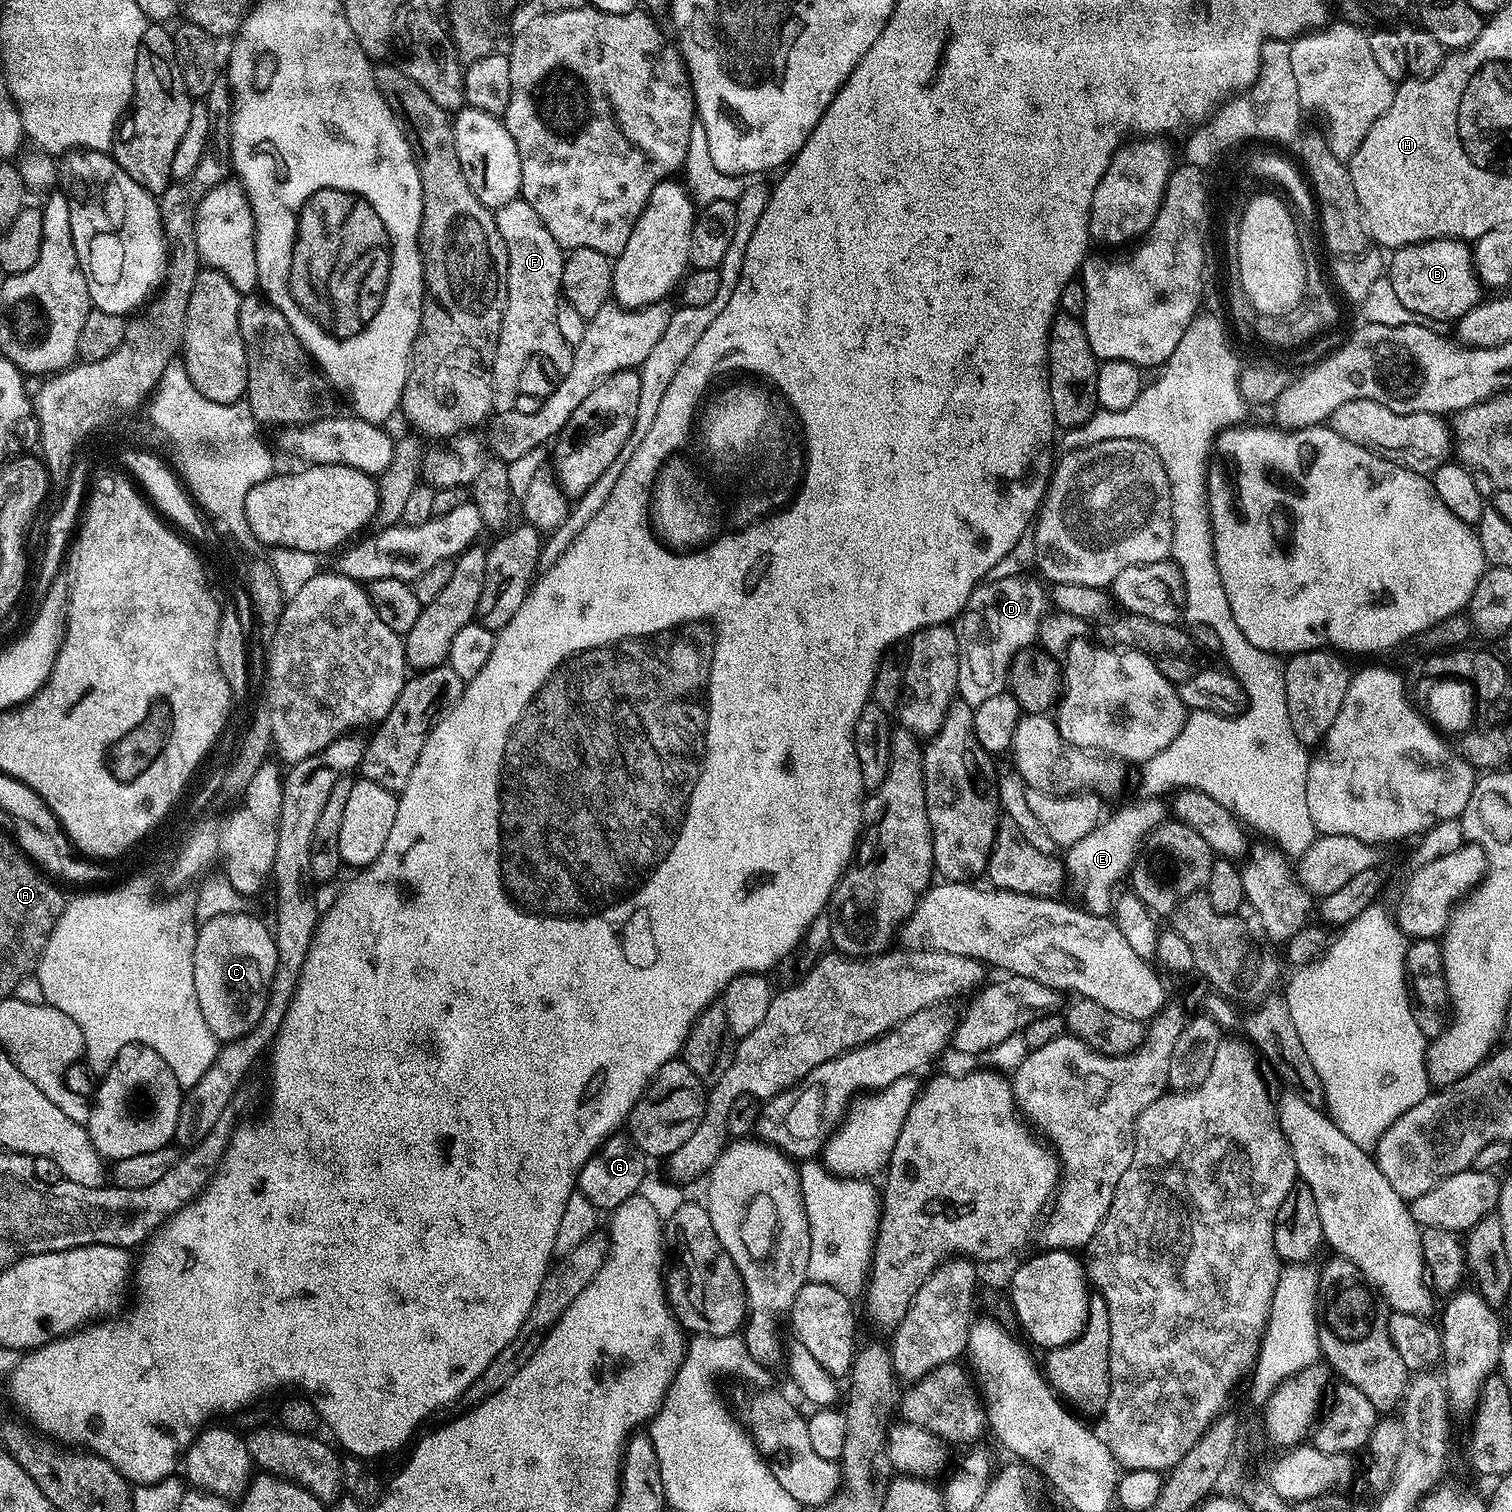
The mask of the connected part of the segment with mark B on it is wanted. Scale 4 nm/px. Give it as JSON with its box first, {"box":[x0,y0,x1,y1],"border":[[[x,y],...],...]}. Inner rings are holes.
{"box":[1386,240,1482,322],"border":[[[1423,240],[1421,244],[1397,248],[1391,256],[1386,264],[1386,277],[1399,301],[1416,318],[1456,322],[1482,300],[1473,249],[1463,240]]]}

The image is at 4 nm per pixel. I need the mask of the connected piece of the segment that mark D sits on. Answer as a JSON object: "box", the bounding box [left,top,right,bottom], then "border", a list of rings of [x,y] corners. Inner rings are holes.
{"box":[954,574,1048,710],"border":[[[1021,574],[983,581],[954,622],[959,652],[957,697],[974,710],[1005,689],[1014,654],[1031,647],[1037,639],[1040,620],[1048,608],[1048,594],[1039,579],[1030,577]]]}

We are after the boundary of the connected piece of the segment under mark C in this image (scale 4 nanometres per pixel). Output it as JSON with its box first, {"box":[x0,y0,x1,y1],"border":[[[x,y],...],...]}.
{"box":[194,911,278,1042],"border":[[[251,911],[238,913],[219,913],[201,923],[196,929],[196,945],[194,946],[194,990],[198,994],[198,1006],[202,1006],[202,1018],[206,1018],[206,1026],[221,1041],[234,1042],[239,1036],[245,1036],[262,1018],[262,1010],[266,1010],[268,987],[274,978],[274,966],[278,962],[276,938],[271,927],[268,928]]]}

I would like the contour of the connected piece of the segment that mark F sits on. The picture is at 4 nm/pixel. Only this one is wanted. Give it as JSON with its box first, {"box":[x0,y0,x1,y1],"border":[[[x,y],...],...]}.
{"box":[492,198,574,414],"border":[[[522,198],[506,202],[501,208],[495,209],[494,215],[508,251],[508,273],[506,306],[492,367],[492,406],[497,413],[507,414],[515,409],[516,397],[520,395],[518,378],[528,359],[535,356],[550,358],[550,362],[554,362],[554,366],[563,374],[570,370],[574,348],[558,330],[565,249],[561,248],[554,234],[546,230],[534,206]]]}

